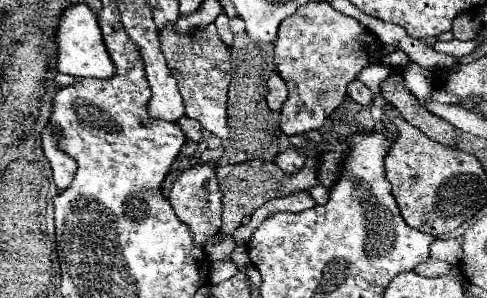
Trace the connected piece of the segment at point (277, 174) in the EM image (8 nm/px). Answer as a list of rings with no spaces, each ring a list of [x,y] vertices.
[[[316,146],[304,168],[296,174],[284,174],[276,164],[266,162],[266,160],[252,160],[252,162],[242,162],[242,164],[232,164],[232,166],[218,166],[216,174],[218,174],[218,182],[220,182],[220,190],[224,194],[224,212],[222,212],[222,228],[220,234],[224,234],[224,242],[216,244],[216,246],[204,246],[204,252],[208,256],[210,262],[218,262],[218,260],[230,260],[230,252],[236,248],[234,240],[232,240],[232,232],[240,226],[244,216],[250,216],[256,208],[260,208],[262,204],[266,204],[272,198],[282,198],[294,192],[302,192],[302,190],[310,190],[312,186],[320,184],[320,180],[316,182],[316,166],[318,160],[322,156],[324,148]]]

